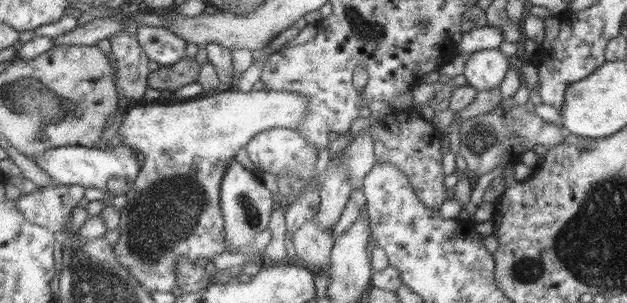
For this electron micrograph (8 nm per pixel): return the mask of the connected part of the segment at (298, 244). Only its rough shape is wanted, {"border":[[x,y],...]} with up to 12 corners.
{"border":[[313,221],[295,228],[297,258],[328,271],[332,236]]}

